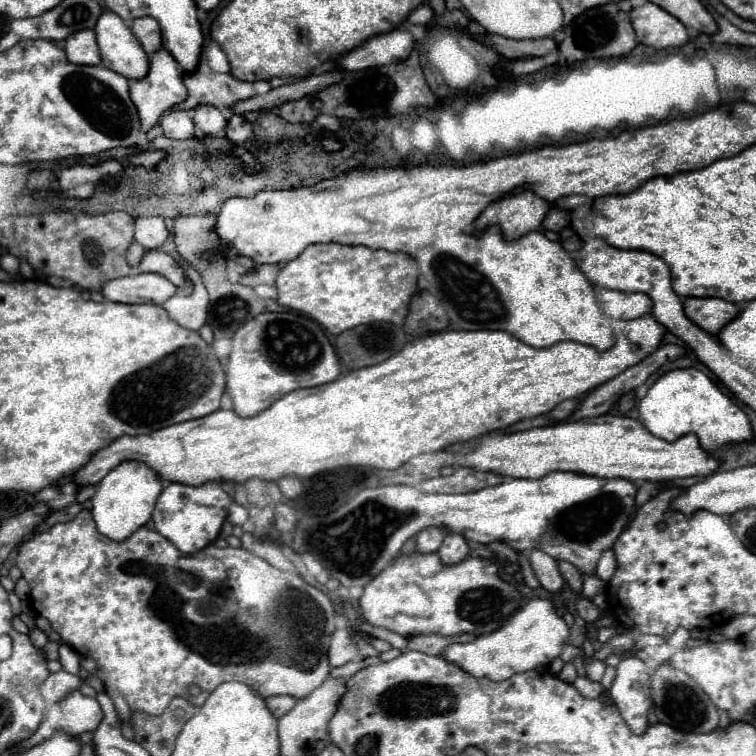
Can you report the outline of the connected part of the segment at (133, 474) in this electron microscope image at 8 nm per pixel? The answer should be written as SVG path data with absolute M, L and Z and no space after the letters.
M121 461L115 469L111 469L101 479L101 483L97 485L97 493L91 499L91 505L93 505L91 511L95 517L97 529L105 537L111 537L113 541L127 539L151 519L155 501L161 491L163 491L163 481L159 479L157 471L153 471L141 461Z

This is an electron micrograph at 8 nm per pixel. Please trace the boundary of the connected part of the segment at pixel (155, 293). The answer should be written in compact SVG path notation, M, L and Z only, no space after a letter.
M135 273L105 283L105 299L117 303L155 303L161 305L177 293L177 287L159 273Z

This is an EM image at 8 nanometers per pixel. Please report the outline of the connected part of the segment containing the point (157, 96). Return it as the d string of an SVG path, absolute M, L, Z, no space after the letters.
M159 49L151 55L149 59L149 73L143 79L131 81L131 99L139 111L139 119L141 119L141 129L149 131L153 125L157 125L159 117L171 109L175 103L183 103L187 99L187 89L183 85L183 77L181 77L181 69L177 65L177 61L173 59L173 55L165 49Z

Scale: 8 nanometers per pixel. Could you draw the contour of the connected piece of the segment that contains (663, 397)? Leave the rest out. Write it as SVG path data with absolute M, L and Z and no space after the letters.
M671 369L663 373L639 401L639 415L643 425L665 441L675 441L687 433L695 433L707 451L715 451L725 443L751 441L753 431L745 411L735 405L721 389L699 369Z

